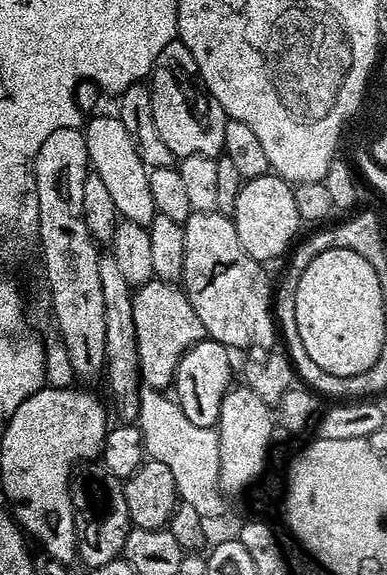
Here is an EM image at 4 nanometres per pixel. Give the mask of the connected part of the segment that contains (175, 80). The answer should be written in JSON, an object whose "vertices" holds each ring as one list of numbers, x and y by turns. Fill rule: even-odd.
{"vertices":[[181,40,164,46,150,76,152,110,151,125,159,129,160,138,179,159,189,155,208,155,216,158,223,151,226,113,217,100,206,90,197,74,196,62]]}

